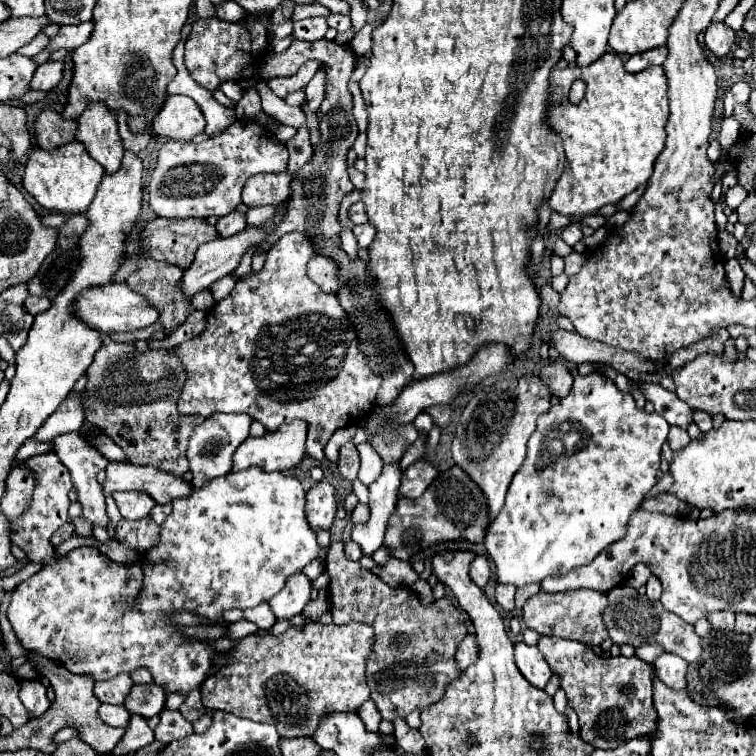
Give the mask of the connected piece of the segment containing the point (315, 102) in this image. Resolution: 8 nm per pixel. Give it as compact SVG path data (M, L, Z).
M319 67L317 73L315 73L315 77L305 87L307 99L301 105L301 109L305 111L305 115L315 115L317 109L321 107L321 101L325 99L325 81L327 81L327 67Z

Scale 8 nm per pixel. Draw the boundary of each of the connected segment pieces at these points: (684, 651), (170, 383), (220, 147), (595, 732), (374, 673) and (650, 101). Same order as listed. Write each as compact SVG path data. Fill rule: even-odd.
M623 583L607 591L609 605L603 611L603 623L607 625L609 639L617 645L631 645L641 647L645 643L659 643L667 653L675 653L681 659L695 663L701 657L701 637L695 633L693 625L681 621L675 613L663 609L661 601L649 601L645 595L641 595L635 587Z
M105 341L95 353L87 375L89 381L85 389L93 389L93 397L89 397L89 405L85 405L85 419L93 421L93 425L101 425L127 453L133 465L151 465L175 477L183 477L189 471L185 445L203 417L181 415L177 411L185 371L177 357L171 355L171 349L139 353L123 343Z
M239 119L235 121L229 129L225 129L221 135L211 137L203 143L191 143L191 141L165 141L159 147L157 153L157 165L151 175L149 183L149 207L159 215L159 217L223 217L237 209L241 203L241 191L245 181L251 175L257 173L277 173L287 169L287 147L285 145L275 145L271 141L271 135L267 129L257 127L249 119Z
M539 637L539 651L553 673L561 675L561 687L569 705L579 715L579 737L597 749L615 749L633 737L655 731L657 711L653 705L653 665L637 657L601 657L587 645L559 637Z
M335 541L329 545L329 553L325 557L325 571L331 577L329 583L329 601L331 601L331 615L335 625L361 621L373 627L375 631L375 643L373 651L367 657L367 683L371 689L371 699L377 705L383 719L391 721L395 717L405 717L415 707L423 709L423 705L429 705L433 701L439 701L441 693L445 691L445 685L453 681L461 671L453 663L453 655L457 649L457 643L465 637L465 615L447 599L437 599L431 605L423 605L417 593L409 587L389 587L383 579L379 579L375 573L363 569L359 563L349 561L345 557L345 543Z
M605 53L597 61L593 61L587 67L565 67L553 71L553 81L575 81L583 79L587 83L585 99L579 105L569 103L563 99L561 107L551 109L549 123L553 123L563 139L565 155L571 155L571 171L565 171L551 197L549 205L553 211L561 215L591 215L597 213L603 205L617 203L625 195L633 193L637 187L645 185L653 173L653 161L663 151L665 145L665 121L669 117L667 107L667 85L663 77L663 67L647 67L639 73L629 73L623 69L623 61L617 53Z

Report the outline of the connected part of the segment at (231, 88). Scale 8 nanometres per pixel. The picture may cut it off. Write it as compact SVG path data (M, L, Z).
M234 81L222 83L219 89L235 103L237 103L243 96L243 89Z

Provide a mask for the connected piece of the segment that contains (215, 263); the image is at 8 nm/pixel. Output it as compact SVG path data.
M281 211L265 229L245 229L243 233L237 233L237 235L233 235L233 237L229 237L229 239L217 239L217 241L213 241L213 243L201 245L201 249L197 249L197 255L195 255L193 265L191 265L189 269L185 269L185 273L183 273L183 279L181 279L181 285L179 285L181 293L191 301L197 291L209 289L217 279L221 279L221 277L233 273L233 271L237 269L237 265L239 265L239 261L241 261L245 249L247 249L249 245L259 247L261 241L267 237L267 231L269 231L277 221L281 221L283 213L285 213L285 211Z

